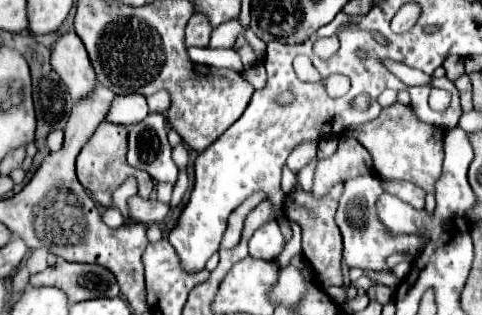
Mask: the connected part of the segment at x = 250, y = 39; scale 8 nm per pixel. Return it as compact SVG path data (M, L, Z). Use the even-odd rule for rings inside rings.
M246 27L246 31L244 31L244 37L246 37L246 43L252 47L252 51L256 53L258 61L262 61L262 59L264 59L264 53L266 53L266 43L264 43L262 39L254 37L254 33L250 33L248 27Z

